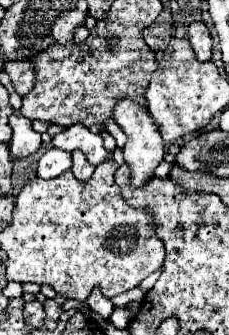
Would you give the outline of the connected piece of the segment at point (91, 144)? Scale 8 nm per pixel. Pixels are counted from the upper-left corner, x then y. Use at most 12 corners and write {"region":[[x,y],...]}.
{"region":[[80,122],[52,138],[62,150],[82,150],[98,166],[112,160],[102,136]]}

